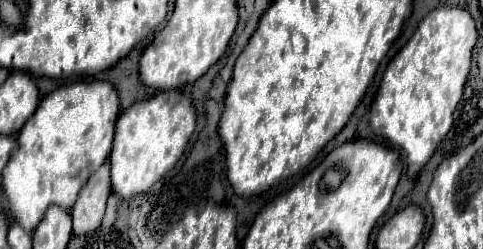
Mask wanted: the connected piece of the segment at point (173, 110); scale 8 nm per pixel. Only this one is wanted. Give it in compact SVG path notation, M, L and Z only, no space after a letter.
M182 90L158 92L148 100L134 102L128 110L120 114L116 122L114 148L110 152L112 192L120 198L130 198L134 194L146 192L180 160L194 128L196 110L192 98Z

